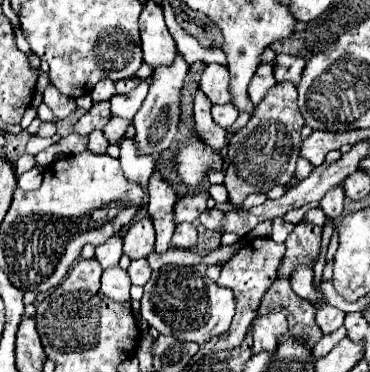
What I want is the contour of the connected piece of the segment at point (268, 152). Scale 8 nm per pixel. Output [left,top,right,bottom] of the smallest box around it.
[224,80,304,206]

